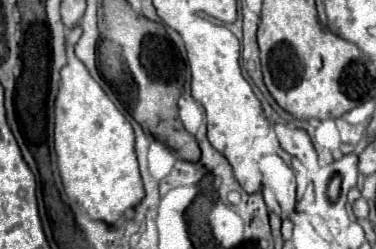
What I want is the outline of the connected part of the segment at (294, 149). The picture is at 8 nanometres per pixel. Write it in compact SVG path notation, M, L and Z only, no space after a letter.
M276 125L274 129L284 151L288 151L292 157L298 157L308 169L318 169L318 153L304 129L290 129L288 125Z

